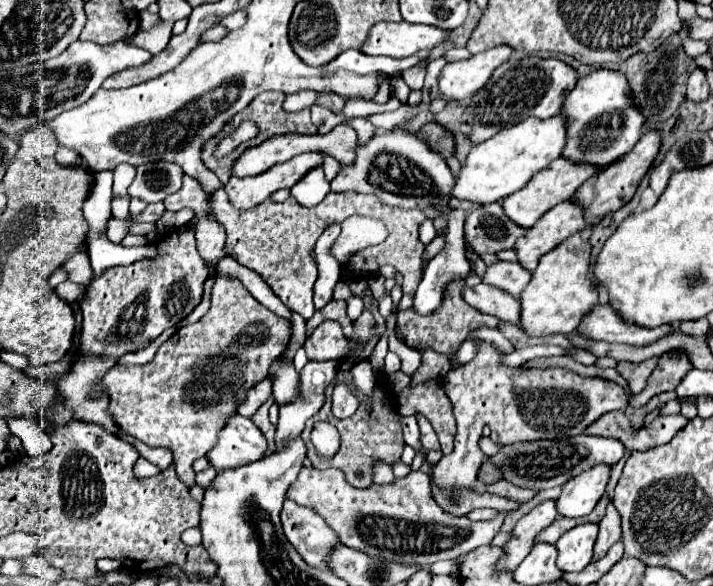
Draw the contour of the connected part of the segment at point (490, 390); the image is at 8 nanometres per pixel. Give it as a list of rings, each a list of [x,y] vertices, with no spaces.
[[[483,341],[479,353],[473,361],[453,369],[445,377],[445,393],[453,403],[455,419],[457,419],[457,435],[455,435],[455,449],[451,455],[441,457],[439,463],[431,465],[433,483],[441,489],[475,489],[477,473],[484,459],[484,453],[478,446],[483,427],[489,425],[491,431],[499,435],[499,441],[515,443],[515,441],[535,441],[535,439],[563,439],[581,435],[587,425],[599,419],[603,413],[611,411],[611,407],[621,409],[627,405],[627,393],[613,385],[607,379],[599,377],[581,377],[573,371],[561,367],[547,367],[547,369],[515,369],[501,365],[503,353],[497,351],[491,343]]]

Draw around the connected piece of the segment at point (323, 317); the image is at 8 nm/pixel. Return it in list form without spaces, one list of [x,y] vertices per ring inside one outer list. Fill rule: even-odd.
[[[331,301],[331,303],[327,303],[323,309],[315,311],[315,315],[307,321],[307,335],[311,335],[313,329],[315,329],[317,325],[321,325],[323,321],[327,321],[327,319],[337,321],[337,323],[343,327],[345,335],[347,335],[347,337],[353,337],[353,323],[351,323],[351,319],[347,317],[347,303],[345,303],[345,301]]]

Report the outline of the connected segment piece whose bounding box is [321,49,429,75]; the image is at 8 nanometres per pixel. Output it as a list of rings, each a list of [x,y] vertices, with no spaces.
[[[349,49],[335,57],[335,61],[323,65],[321,69],[327,73],[343,69],[343,71],[353,71],[357,75],[375,73],[375,71],[393,75],[393,73],[401,73],[407,67],[413,67],[419,59],[427,59],[427,55],[429,55],[429,51],[421,51],[421,53],[405,57],[405,59],[393,59],[388,56],[370,56],[358,50]]]

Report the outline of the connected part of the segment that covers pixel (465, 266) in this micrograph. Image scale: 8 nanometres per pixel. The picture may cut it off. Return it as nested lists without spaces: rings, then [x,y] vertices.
[[[455,209],[451,212],[447,225],[446,246],[441,253],[437,253],[427,265],[423,273],[423,281],[419,283],[419,289],[415,293],[415,301],[413,301],[413,311],[419,315],[433,315],[445,297],[445,289],[449,283],[453,283],[455,279],[465,279],[469,275],[469,263],[467,263],[467,253],[463,239],[464,223],[466,212],[461,209]]]

